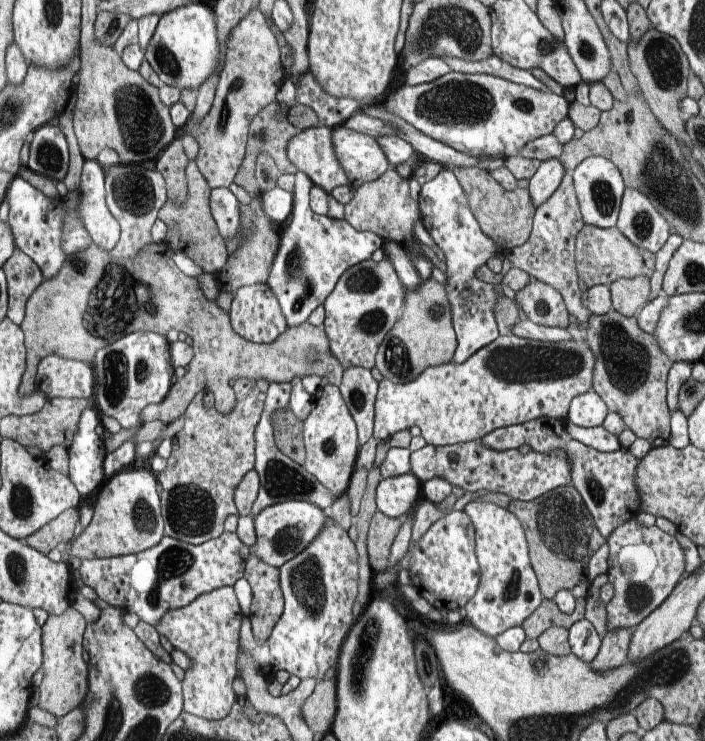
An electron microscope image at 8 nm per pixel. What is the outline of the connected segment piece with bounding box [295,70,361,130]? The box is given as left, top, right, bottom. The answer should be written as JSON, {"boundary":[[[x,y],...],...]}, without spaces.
{"boundary":[[[310,70],[304,72],[304,74],[296,80],[295,85],[297,88],[297,104],[302,104],[307,108],[314,110],[316,116],[318,116],[318,120],[320,120],[320,125],[329,127],[332,130],[337,125],[344,125],[344,123],[349,121],[349,119],[361,108],[361,103],[356,102],[354,98],[334,98],[334,96],[330,96],[330,94],[318,84],[318,78],[314,78],[314,74],[312,74]]]}

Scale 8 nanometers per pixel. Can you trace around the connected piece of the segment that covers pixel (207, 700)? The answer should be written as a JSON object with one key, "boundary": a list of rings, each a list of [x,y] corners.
{"boundary":[[[232,586],[218,588],[209,594],[202,594],[197,601],[193,601],[189,606],[170,610],[168,614],[156,626],[155,630],[159,637],[164,636],[174,649],[184,652],[190,659],[193,659],[193,666],[186,670],[184,678],[184,712],[198,716],[200,718],[216,721],[229,717],[232,713],[234,700],[234,690],[232,682],[236,678],[236,654],[238,654],[238,630],[240,630],[240,620],[242,612],[236,602],[237,592]]]}

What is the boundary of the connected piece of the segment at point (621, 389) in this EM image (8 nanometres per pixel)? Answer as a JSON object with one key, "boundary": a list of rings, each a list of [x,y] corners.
{"boundary":[[[611,309],[606,314],[591,314],[587,330],[587,344],[594,354],[593,390],[606,402],[609,412],[620,414],[624,425],[634,432],[637,438],[648,440],[652,449],[669,445],[671,434],[671,412],[667,406],[667,378],[674,362],[660,350],[653,335],[647,334],[638,326],[637,318],[626,317]]]}

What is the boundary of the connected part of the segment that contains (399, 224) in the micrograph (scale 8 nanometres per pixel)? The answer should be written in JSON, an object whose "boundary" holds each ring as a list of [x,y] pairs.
{"boundary":[[[390,168],[381,178],[360,185],[354,190],[352,201],[344,206],[344,218],[358,231],[370,231],[380,235],[382,241],[392,240],[402,244],[415,235],[414,222],[420,219],[418,202],[410,194],[410,179]]]}

